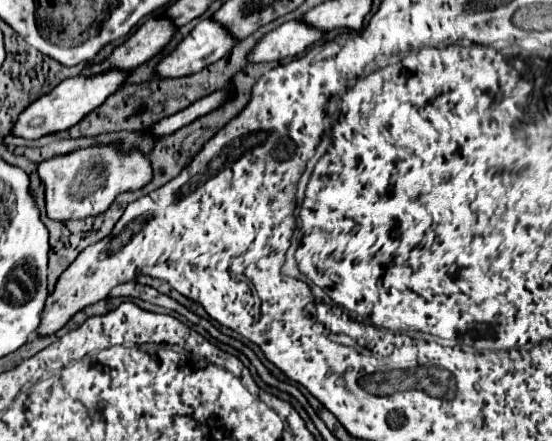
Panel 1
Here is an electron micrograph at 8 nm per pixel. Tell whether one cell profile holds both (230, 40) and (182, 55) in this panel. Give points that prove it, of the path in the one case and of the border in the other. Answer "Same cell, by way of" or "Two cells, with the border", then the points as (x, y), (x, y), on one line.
Same cell, by way of (204, 50)

